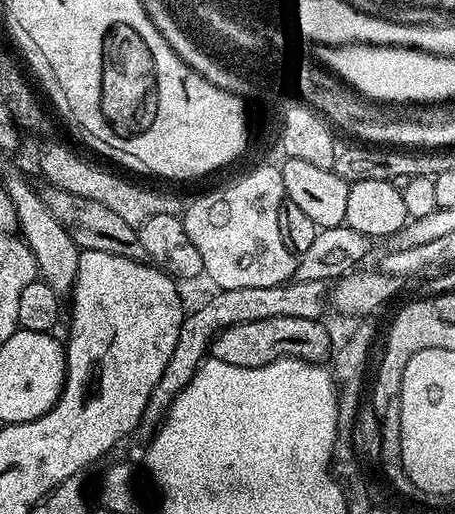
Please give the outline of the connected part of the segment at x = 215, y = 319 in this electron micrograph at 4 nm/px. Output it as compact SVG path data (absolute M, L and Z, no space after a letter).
M294 278L288 283L279 285L258 285L256 289L220 289L212 292L206 303L186 314L183 325L179 329L179 341L175 345L175 353L171 353L171 361L167 361L167 369L163 369L163 377L159 377L159 385L151 393L149 403L145 407L146 424L157 425L169 409L174 397L189 384L191 377L210 354L211 340L223 328L247 321L267 321L267 317L303 317L320 320L321 314L327 311L327 287L319 281L299 281Z

